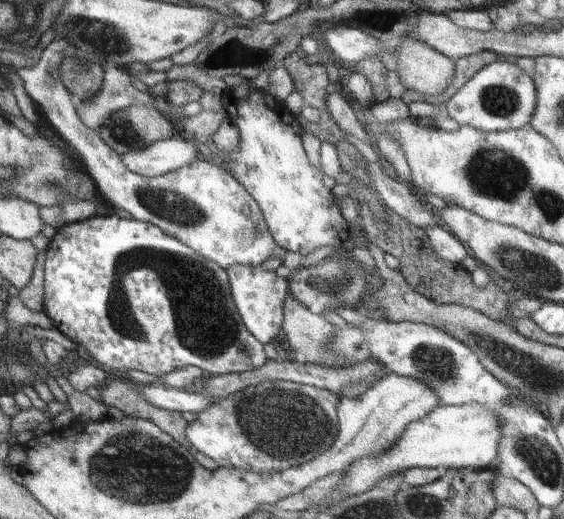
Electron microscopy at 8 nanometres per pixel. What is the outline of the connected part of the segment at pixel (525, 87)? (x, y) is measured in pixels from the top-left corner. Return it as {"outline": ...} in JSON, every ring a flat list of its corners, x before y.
{"outline":[[500,58,477,71,446,103,440,104,439,109,446,111,460,126,472,126,486,132,520,129,533,121,537,109,537,87,532,83,532,77,518,69,518,65]]}

